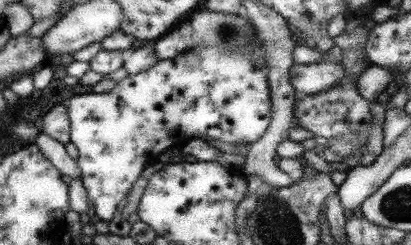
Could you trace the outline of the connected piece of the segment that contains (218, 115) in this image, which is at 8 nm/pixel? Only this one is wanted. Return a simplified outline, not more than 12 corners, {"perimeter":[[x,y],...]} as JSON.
{"perimeter":[[256,41],[65,105],[99,227],[168,148],[270,123]]}

